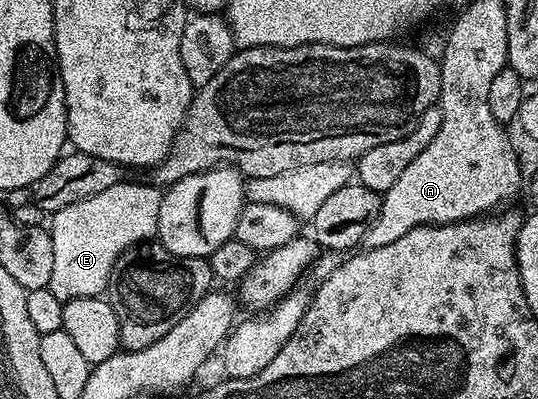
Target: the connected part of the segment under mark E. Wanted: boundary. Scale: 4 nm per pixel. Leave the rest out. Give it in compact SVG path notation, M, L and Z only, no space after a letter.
M126 180L115 187L107 187L99 195L91 195L91 199L83 199L79 203L71 203L71 207L63 207L58 213L52 214L51 236L53 239L53 266L48 288L61 302L80 297L100 297L109 288L111 267L132 245L148 242L156 234L159 223L159 203L162 190L152 183L136 185Z

